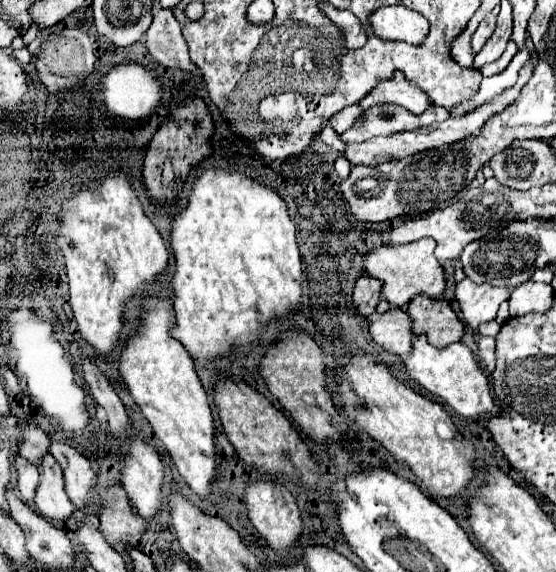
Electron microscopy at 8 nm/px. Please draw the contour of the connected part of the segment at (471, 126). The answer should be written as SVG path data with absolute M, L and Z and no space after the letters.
M532 63L525 64L520 69L518 81L510 89L506 89L502 95L494 97L492 101L486 101L482 105L478 105L474 111L466 113L464 117L450 117L442 123L434 123L434 127L420 127L420 129L414 129L414 131L404 131L404 133L396 133L396 135L390 135L390 137L384 137L384 139L370 139L370 141L364 141L364 143L356 143L356 145L348 145L346 151L344 151L344 157L352 163L352 165L378 165L386 159L402 159L402 157L408 157L412 153L418 153L418 151L426 151L426 149L432 149L432 147L442 147L442 145L452 145L452 143L458 143L458 141L464 141L466 137L476 137L482 129L482 125L494 115L494 113L500 113L502 109L506 109L508 105L512 105L518 95L520 95L521 89L526 85L526 81L530 81L534 72L534 65Z

